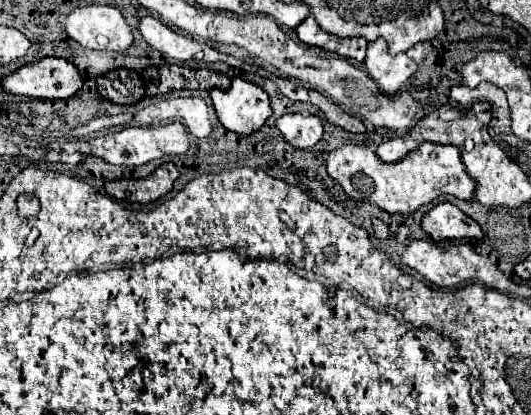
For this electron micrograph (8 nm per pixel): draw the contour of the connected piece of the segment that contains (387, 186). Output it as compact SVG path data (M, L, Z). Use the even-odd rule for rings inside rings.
M423 142L417 150L409 152L397 164L387 164L369 146L339 146L327 158L329 176L339 182L345 194L359 202L371 202L389 214L413 214L419 206L429 204L441 194L451 194L459 200L471 202L475 192L475 180L467 174L461 154L455 146L443 146Z

